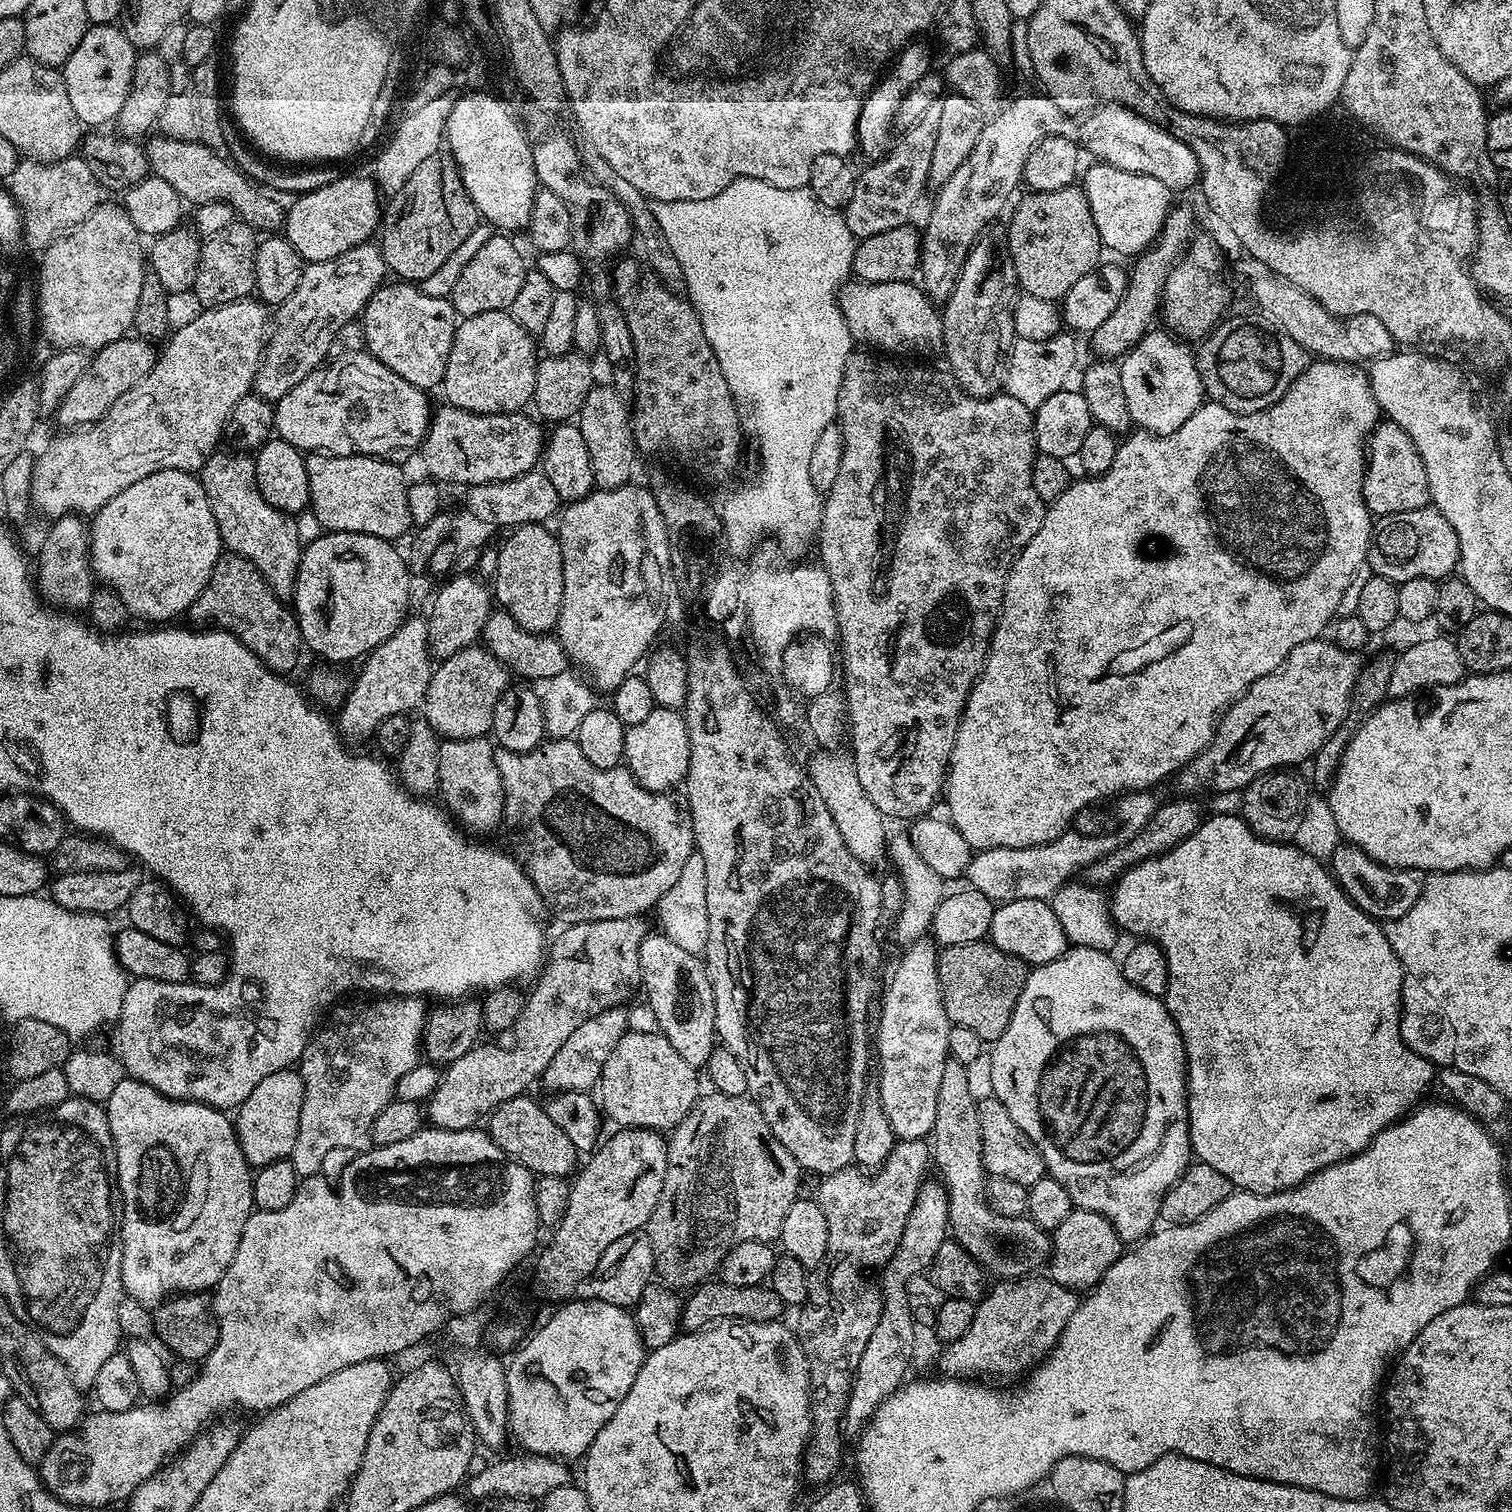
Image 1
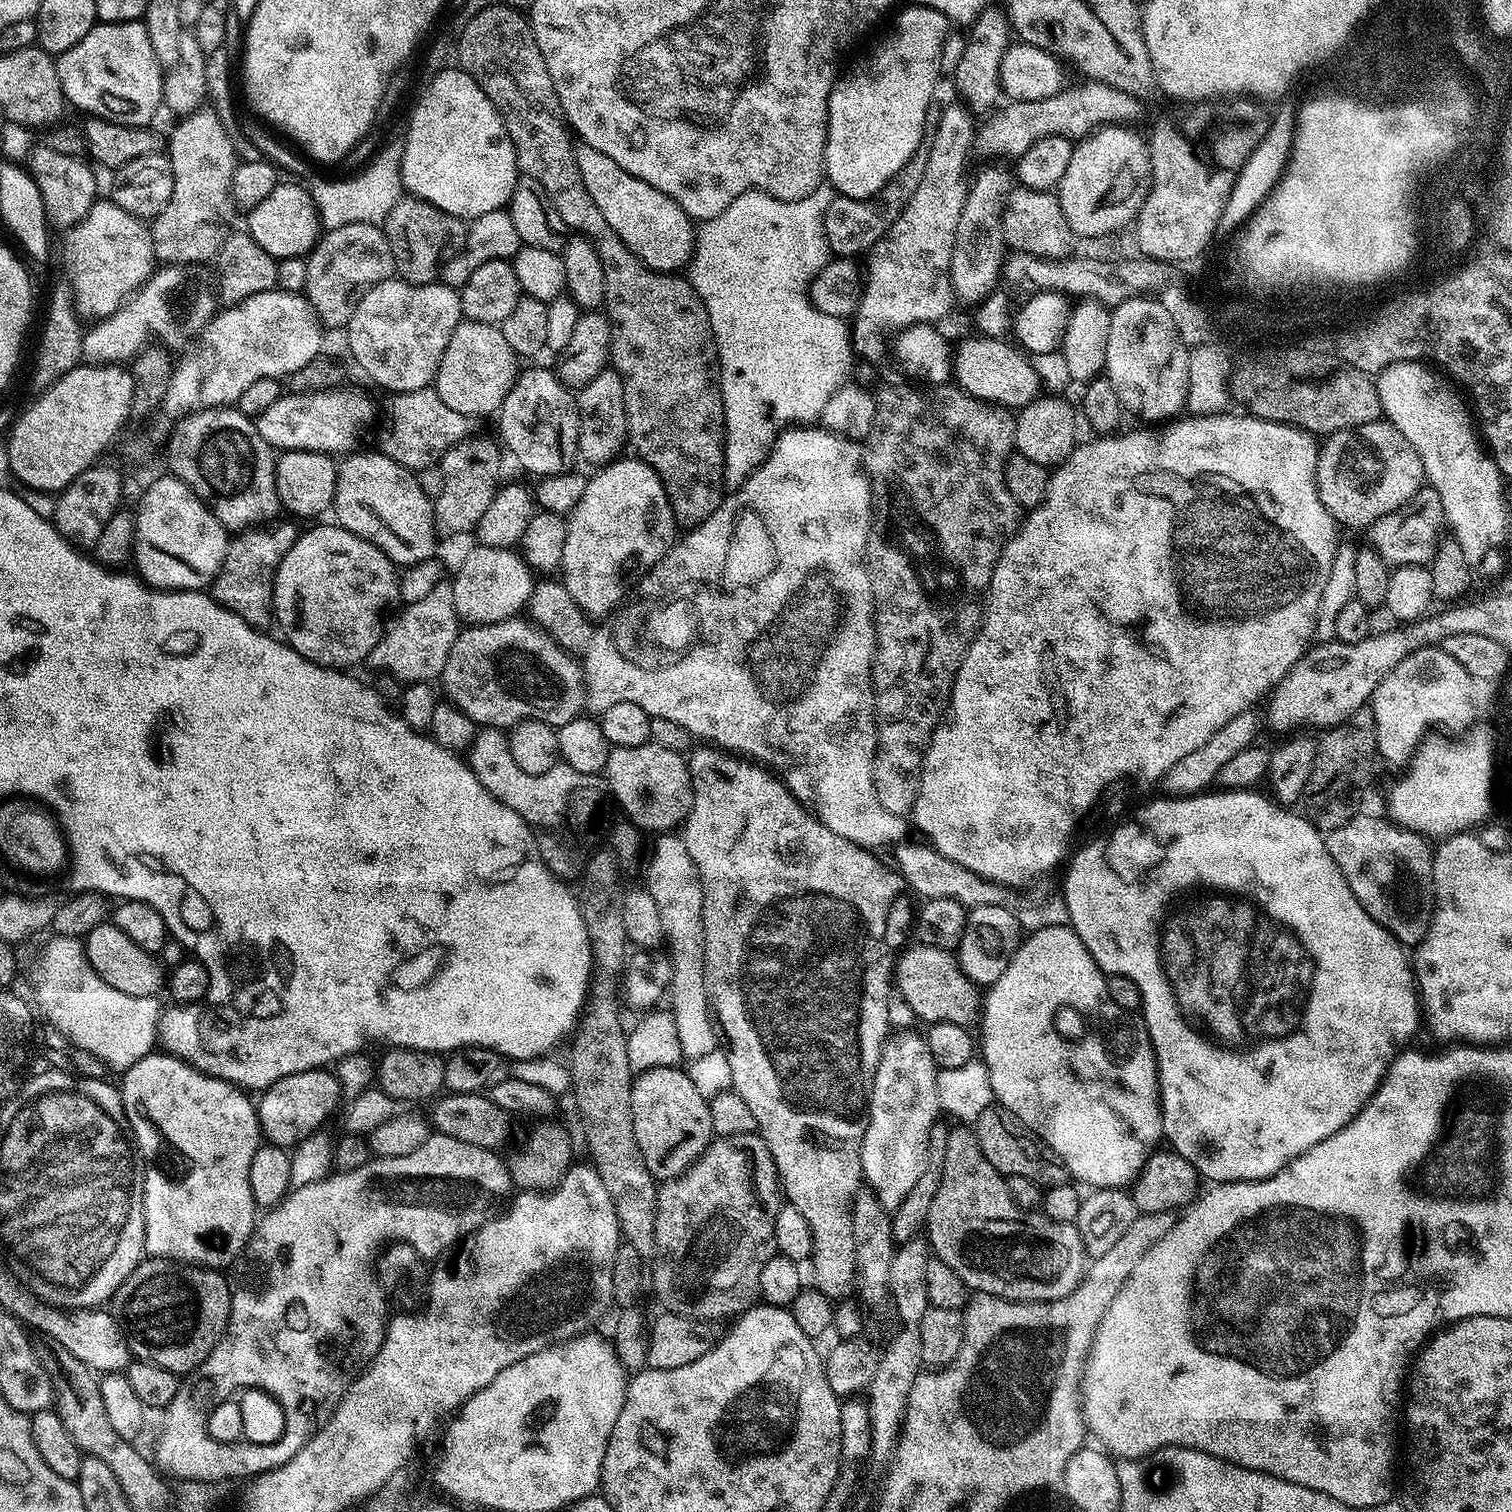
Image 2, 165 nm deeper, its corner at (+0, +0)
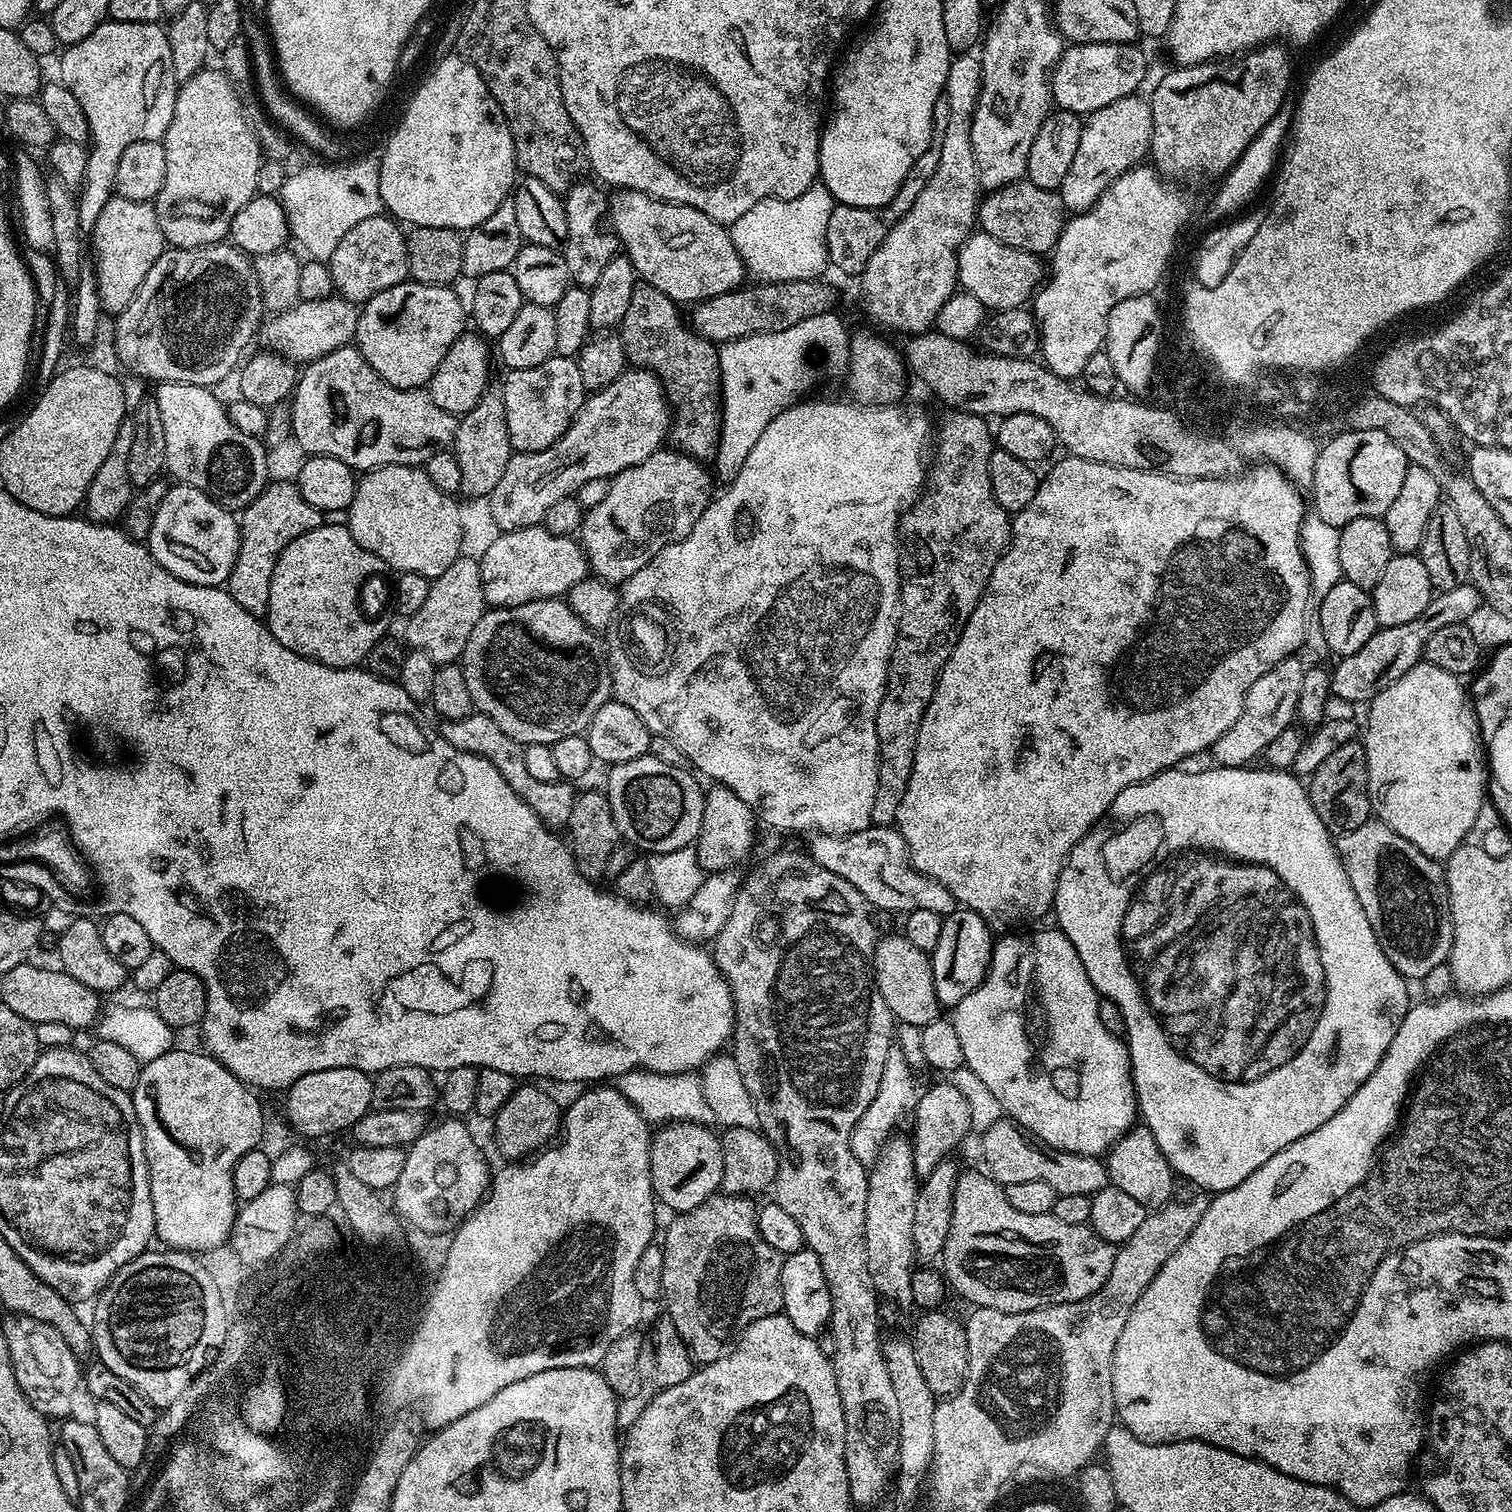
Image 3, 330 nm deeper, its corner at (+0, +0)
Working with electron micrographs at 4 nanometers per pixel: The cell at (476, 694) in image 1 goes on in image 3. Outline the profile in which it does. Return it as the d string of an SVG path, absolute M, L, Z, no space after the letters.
M560 598L535 600L513 608L492 608L485 611L484 616L478 618L478 626L474 626L474 630L470 630L470 638L466 638L466 650L458 661L460 668L464 671L466 686L470 689L473 709L494 718L494 722L498 722L498 727L505 734L510 734L510 738L521 746L529 744L547 744L551 746L554 742L558 742L558 738L581 735L594 718L594 714L598 714L598 710L612 696L612 673L608 670L606 644L603 644L596 636L599 635L594 629L586 622L582 622L582 618L578 618L578 614L574 614L574 610L570 605Z

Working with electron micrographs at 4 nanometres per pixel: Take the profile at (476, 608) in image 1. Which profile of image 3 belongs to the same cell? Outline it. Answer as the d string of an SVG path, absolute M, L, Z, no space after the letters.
M543 526L500 532L479 561L484 602L492 608L567 597L568 591L590 572L588 557L572 536L559 536Z

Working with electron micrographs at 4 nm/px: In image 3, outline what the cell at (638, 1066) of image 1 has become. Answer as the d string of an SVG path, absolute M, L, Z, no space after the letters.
M669 1122L655 1129L650 1150L650 1174L652 1175L652 1189L657 1201L669 1208L669 1213L679 1214L689 1212L710 1197L721 1191L723 1182L723 1150L721 1137L712 1133L711 1127L703 1124L685 1124L683 1122Z

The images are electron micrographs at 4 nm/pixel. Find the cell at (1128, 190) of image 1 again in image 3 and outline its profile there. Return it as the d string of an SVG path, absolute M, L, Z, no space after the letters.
M1139 95L1118 98L1110 106L1091 113L1084 120L1082 139L1078 141L1078 151L1070 171L1059 186L1060 197L1069 213L1079 214L1098 202L1098 198L1119 176L1137 167L1140 160L1149 155L1152 147L1152 105Z

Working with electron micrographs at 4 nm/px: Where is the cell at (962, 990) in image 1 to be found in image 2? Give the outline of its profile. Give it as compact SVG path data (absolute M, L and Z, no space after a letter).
M917 943L916 948L908 948L894 964L894 982L898 992L909 1004L917 1021L924 1020L925 1025L937 1024L938 1022L954 1022L972 1026L972 1023L979 1021L982 1016L982 992L972 979L960 968L959 959L949 949L935 948Z

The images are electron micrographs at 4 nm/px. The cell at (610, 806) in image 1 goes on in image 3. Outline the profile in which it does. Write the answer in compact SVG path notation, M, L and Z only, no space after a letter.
M473 711L472 715L466 718L444 720L441 725L439 725L438 731L446 738L446 742L450 742L450 746L472 752L476 756L486 758L494 766L498 766L498 772L502 774L502 778L506 778L506 782L514 790L514 794L522 797L526 806L530 806L530 810L534 810L534 814L538 814L549 828L560 830L567 825L574 799L573 785L568 782L547 784L538 782L538 778L533 778L526 770L524 748L512 740L510 734L505 734L498 727L498 722L494 722L494 718Z

